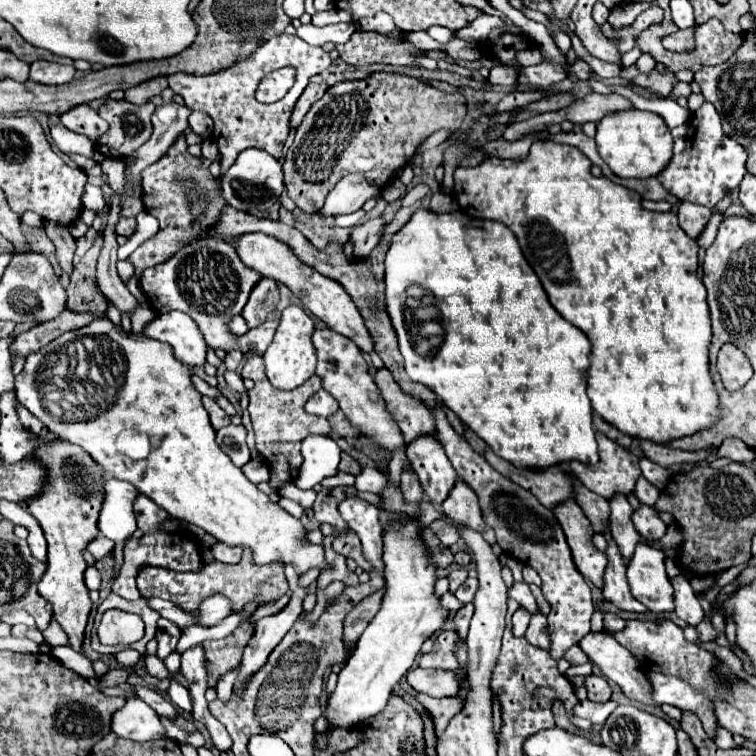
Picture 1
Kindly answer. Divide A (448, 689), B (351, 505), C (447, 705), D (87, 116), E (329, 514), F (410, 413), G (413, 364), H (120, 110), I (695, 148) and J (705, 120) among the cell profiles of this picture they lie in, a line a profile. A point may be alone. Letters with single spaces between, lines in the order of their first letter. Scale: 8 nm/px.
A
B
C
D
E
F
G
H
I J

